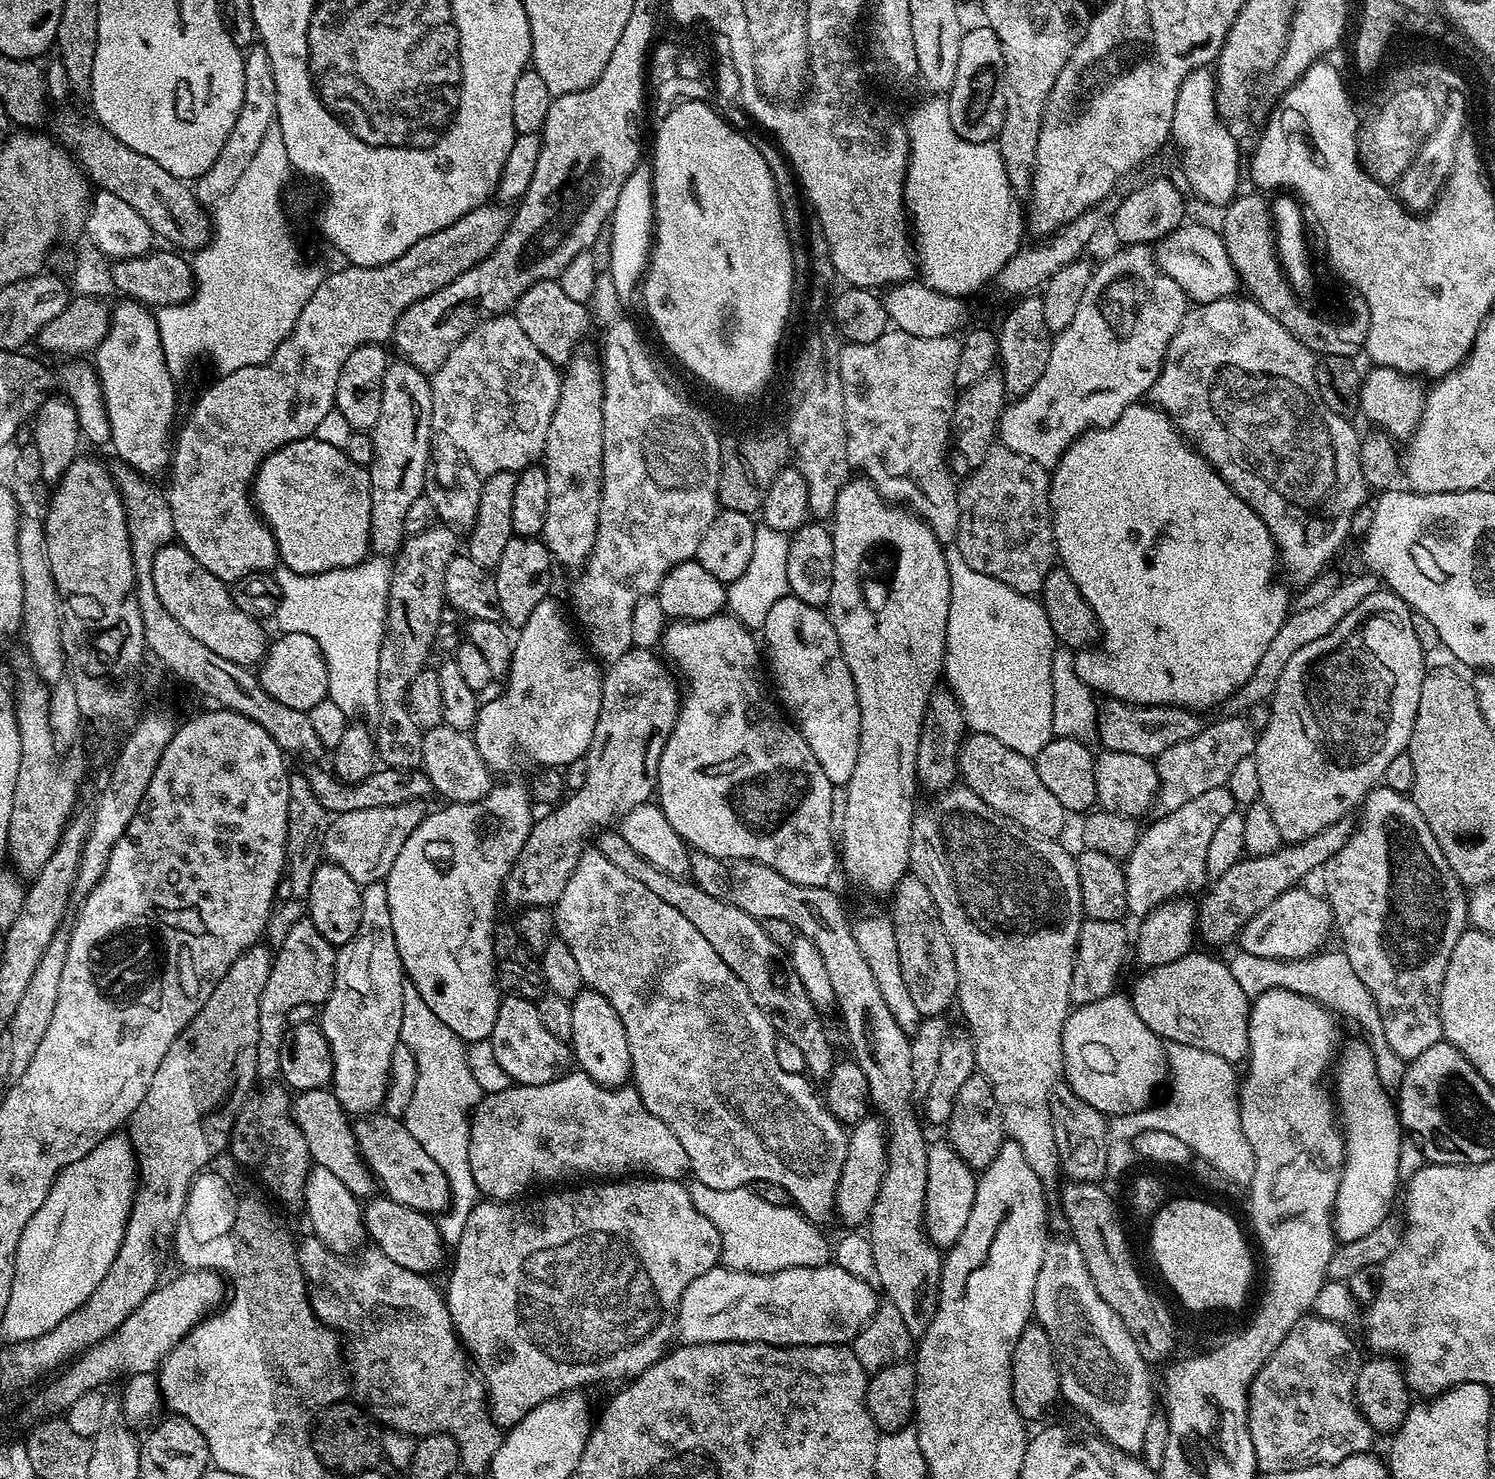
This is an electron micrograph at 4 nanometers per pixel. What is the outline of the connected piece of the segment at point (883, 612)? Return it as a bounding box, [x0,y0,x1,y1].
[826,478,950,893]

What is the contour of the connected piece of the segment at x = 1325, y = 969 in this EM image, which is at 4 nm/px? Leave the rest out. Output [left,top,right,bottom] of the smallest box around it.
[1228,950,1386,1055]

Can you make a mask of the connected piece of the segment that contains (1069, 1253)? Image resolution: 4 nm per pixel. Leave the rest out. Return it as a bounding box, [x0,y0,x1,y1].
[1032,1238,1154,1454]

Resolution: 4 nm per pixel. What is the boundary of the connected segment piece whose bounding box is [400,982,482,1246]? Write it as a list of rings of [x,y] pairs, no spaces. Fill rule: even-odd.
[[[411,982],[405,983],[402,990],[402,1030],[400,1043],[404,1044],[416,1055],[416,1081],[412,1091],[412,1101],[402,1112],[406,1130],[422,1142],[422,1150],[442,1166],[442,1174],[450,1182],[452,1203],[439,1217],[440,1237],[445,1245],[455,1246],[458,1238],[462,1238],[462,1226],[466,1226],[466,1218],[470,1210],[481,1199],[478,1186],[474,1182],[474,1174],[470,1174],[470,1158],[464,1160],[464,1144],[470,1146],[470,1138],[464,1140],[464,1132],[470,1134],[472,1113],[482,1099],[482,1093],[474,1074],[468,1065],[467,1055],[461,1054],[462,1042],[422,1002],[422,994]]]

